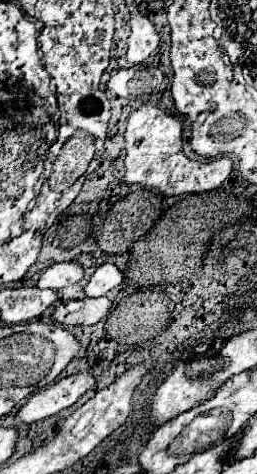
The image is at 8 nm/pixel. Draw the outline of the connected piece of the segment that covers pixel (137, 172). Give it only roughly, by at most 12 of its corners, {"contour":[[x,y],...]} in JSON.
{"contour":[[156,106],[128,118],[126,184],[164,196],[216,190],[228,156],[188,160],[182,122]]}

